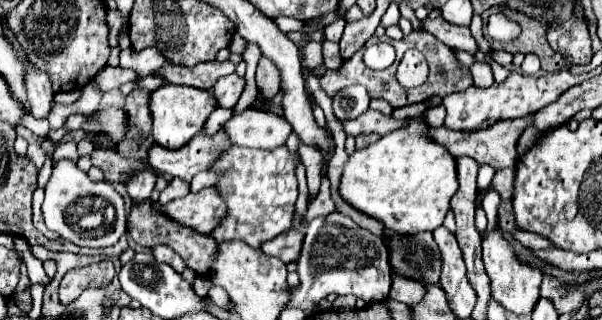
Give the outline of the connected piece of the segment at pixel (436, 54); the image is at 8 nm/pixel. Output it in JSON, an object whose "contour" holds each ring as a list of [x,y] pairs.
{"contour":[[[412,32],[410,36],[404,36],[400,40],[400,56],[410,50],[410,48],[418,48],[422,50],[422,54],[426,56],[428,60],[428,66],[430,66],[430,76],[428,80],[418,86],[418,88],[404,88],[404,86],[396,86],[396,108],[400,106],[408,106],[408,104],[414,104],[414,102],[424,102],[428,100],[430,96],[438,94],[438,96],[448,96],[456,90],[466,90],[470,84],[472,84],[472,76],[466,68],[462,68],[454,56],[454,52],[444,44],[440,42],[438,38],[434,38],[430,32]]]}

